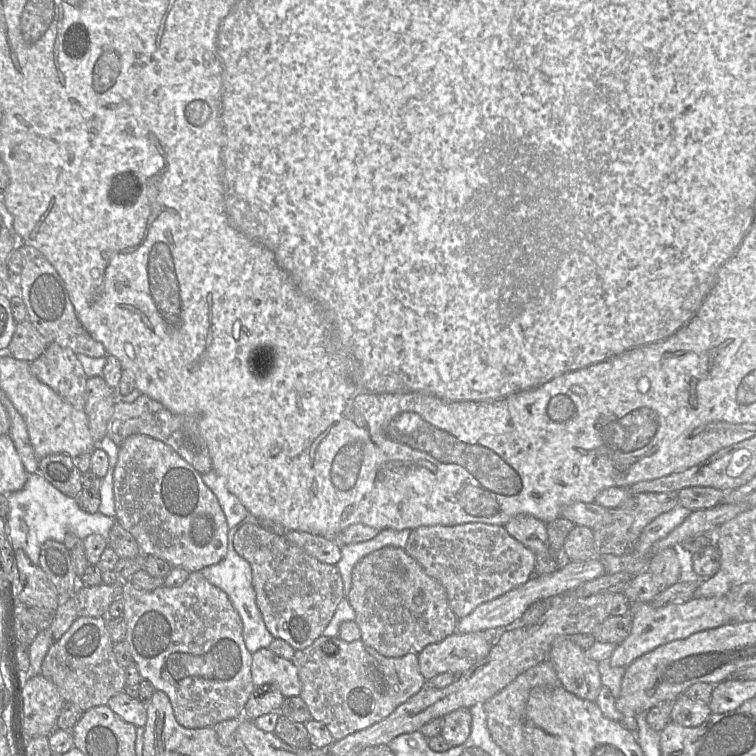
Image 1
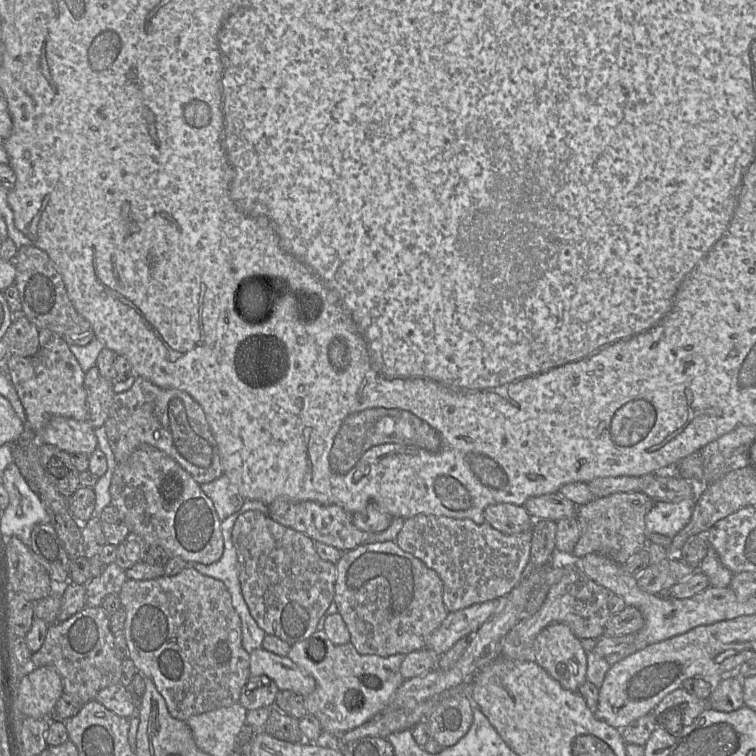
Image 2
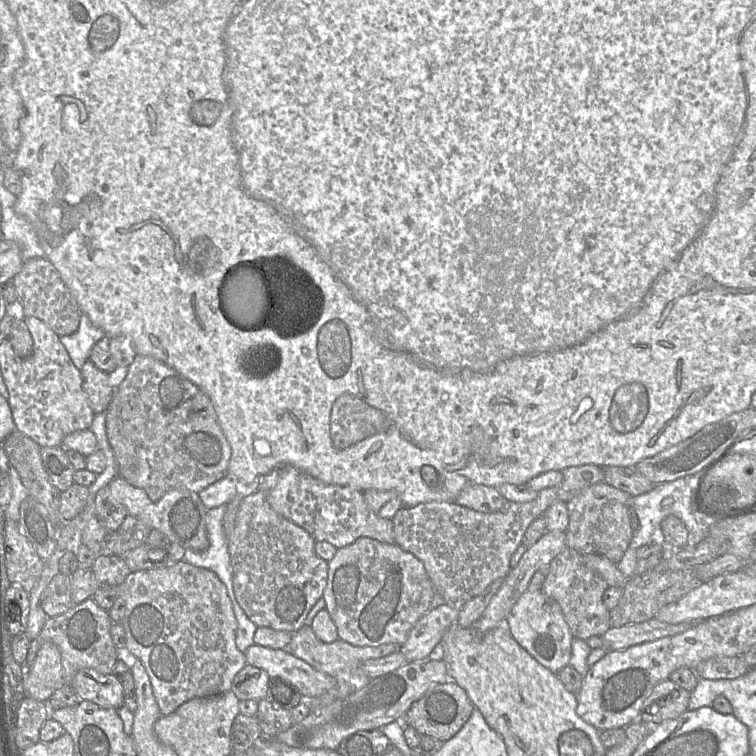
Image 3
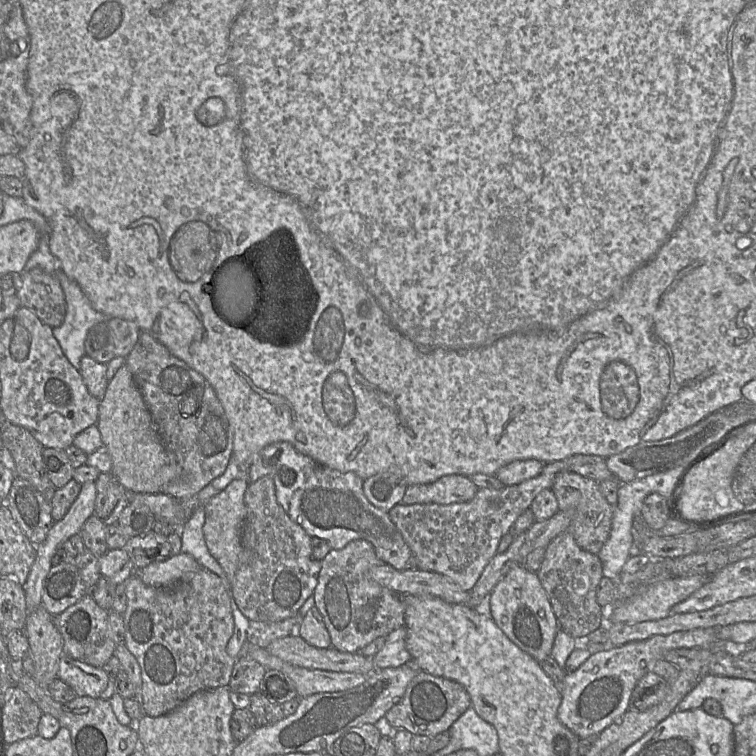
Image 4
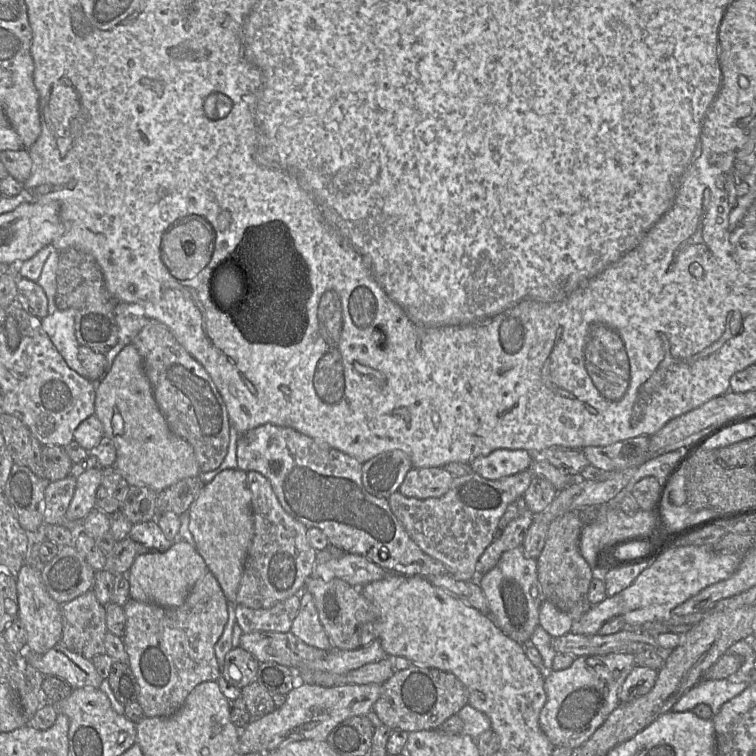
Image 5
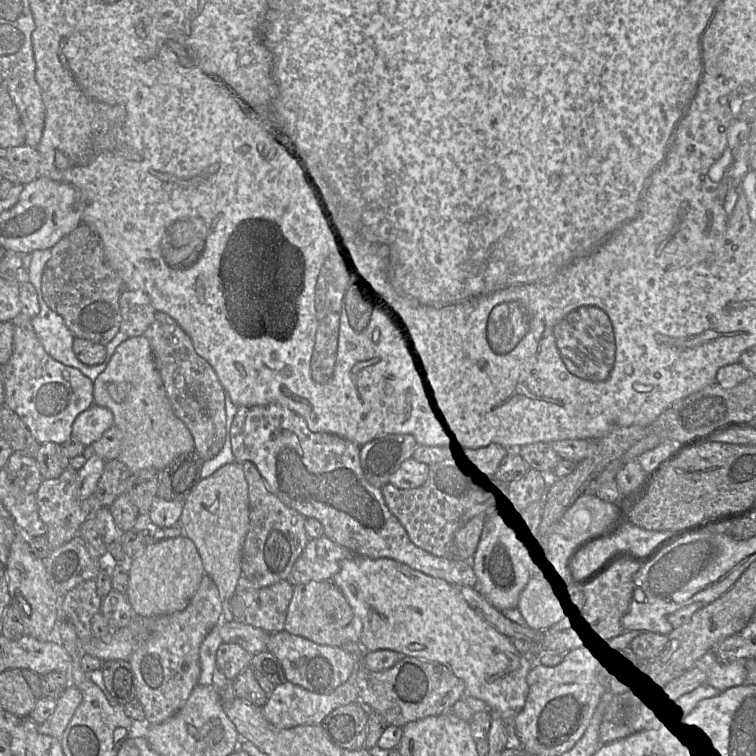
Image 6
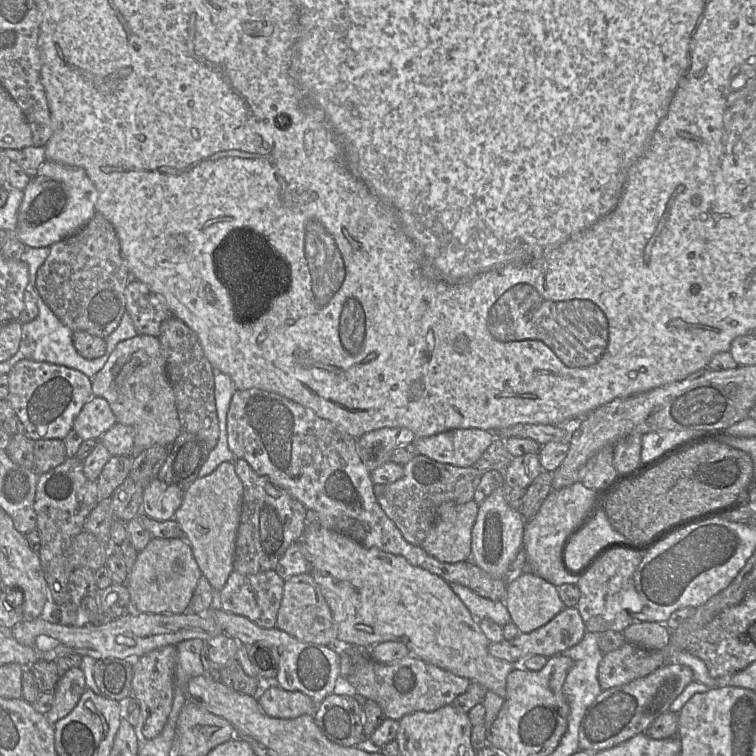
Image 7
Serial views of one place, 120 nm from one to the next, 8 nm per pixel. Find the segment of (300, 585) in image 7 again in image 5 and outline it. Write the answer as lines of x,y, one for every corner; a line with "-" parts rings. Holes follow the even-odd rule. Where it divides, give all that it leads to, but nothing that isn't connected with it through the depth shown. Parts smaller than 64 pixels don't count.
303,590
300,596
300,609
293,620
290,632
307,645
329,651
331,642
322,626
313,595

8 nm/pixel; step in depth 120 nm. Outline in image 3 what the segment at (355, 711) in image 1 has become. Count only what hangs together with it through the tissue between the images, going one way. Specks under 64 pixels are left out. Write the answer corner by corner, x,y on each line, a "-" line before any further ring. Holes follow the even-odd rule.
304,625
300,630
293,633
287,650
295,657
310,664
316,670
336,680
336,685
333,689
319,697
309,699
311,711
314,707
323,707
363,688
370,681
370,678
362,670
362,663
369,659
382,658
395,653
399,651
399,647
392,643
382,644
376,647
360,647
351,645
340,639
332,643
324,643
315,635
310,626

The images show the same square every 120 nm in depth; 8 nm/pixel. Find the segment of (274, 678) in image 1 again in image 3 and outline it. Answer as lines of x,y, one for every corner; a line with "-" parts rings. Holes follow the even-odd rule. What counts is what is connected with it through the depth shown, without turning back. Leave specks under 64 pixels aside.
253,644
246,650
245,657
247,664
265,670
270,677
281,678
293,684
306,700
319,697
336,685
333,677
316,670
310,664
292,655
287,649
272,649

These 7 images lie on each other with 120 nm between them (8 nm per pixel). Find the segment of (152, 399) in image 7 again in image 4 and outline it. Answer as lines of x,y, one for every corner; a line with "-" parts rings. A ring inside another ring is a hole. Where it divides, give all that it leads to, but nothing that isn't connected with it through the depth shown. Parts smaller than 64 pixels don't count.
126,364
121,366
109,381
106,393
99,402
99,417
96,423
102,443
108,448
112,459
112,473
128,492
161,493
162,486
176,478
176,462
165,449
151,414
137,388

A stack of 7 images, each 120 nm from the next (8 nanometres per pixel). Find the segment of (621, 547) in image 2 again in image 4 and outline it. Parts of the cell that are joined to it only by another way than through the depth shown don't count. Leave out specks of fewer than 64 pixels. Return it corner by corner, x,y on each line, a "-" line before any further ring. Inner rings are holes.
565,470
555,476
551,489
558,500
559,510
572,518
567,531
582,549
597,555
609,537
614,511
614,507
602,494
598,482

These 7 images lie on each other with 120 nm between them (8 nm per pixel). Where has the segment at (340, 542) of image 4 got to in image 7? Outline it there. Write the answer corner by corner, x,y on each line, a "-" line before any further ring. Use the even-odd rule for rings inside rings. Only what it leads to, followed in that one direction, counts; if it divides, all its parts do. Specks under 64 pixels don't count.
256,388
236,390
227,413
227,439
235,458
247,461
258,475
268,478
273,485
301,502
307,510
314,510
323,528
342,534
364,547
402,556
410,564
440,576
447,583
461,584
484,598
504,601
508,580
491,576
471,561
441,562
427,554
421,546
407,542
374,495
374,483
358,453
357,439
319,417
311,409
276,393

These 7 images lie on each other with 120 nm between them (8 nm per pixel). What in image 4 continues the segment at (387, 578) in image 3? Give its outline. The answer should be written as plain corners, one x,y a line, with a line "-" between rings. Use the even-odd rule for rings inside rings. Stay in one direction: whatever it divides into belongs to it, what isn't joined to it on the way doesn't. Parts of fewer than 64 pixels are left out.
364,539
349,542
341,549
331,549
322,559
318,583
313,597
315,606
321,613
330,634
334,648
343,652
360,652
365,646
378,637
386,637
392,631
404,626
405,603
403,596
381,586
371,579
369,571
372,567
386,564
376,554
373,545

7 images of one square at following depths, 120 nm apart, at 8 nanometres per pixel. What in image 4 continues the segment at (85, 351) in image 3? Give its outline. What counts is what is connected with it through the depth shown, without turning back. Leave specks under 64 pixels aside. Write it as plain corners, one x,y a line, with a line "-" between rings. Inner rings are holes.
57,267
54,273
63,289
67,309
63,323
52,328
52,332
65,357
79,371
89,330
100,322
107,322
108,317
93,308
79,285
61,268

